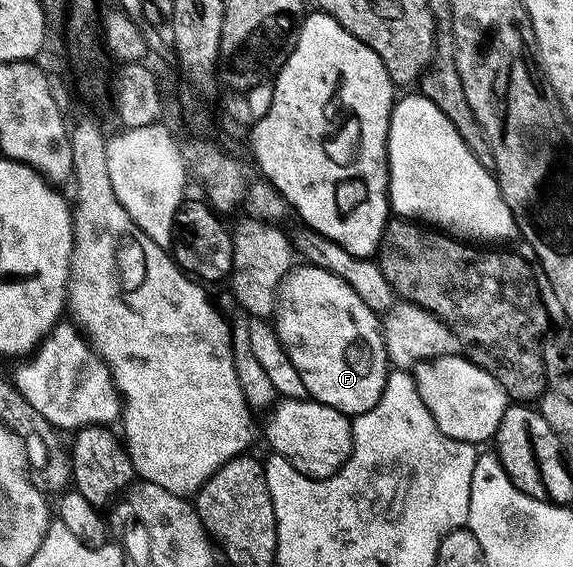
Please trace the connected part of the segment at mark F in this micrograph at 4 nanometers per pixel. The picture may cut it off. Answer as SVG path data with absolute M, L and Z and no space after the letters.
M293 265L279 286L274 329L286 348L286 356L290 356L294 368L298 368L298 376L302 376L302 384L306 384L308 389L308 398L338 409L344 415L370 412L370 408L374 408L382 396L390 373L390 363L381 325L378 314L362 302L362 297L349 283L318 266Z

